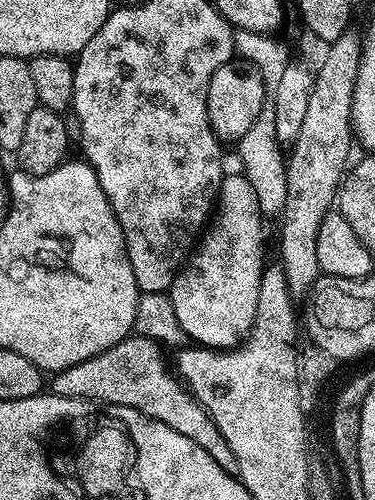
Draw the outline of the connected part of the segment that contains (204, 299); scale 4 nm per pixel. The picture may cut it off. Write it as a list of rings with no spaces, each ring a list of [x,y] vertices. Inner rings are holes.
[[[241,174],[223,175],[212,219],[168,289],[178,327],[194,339],[195,345],[225,350],[238,347],[250,335],[258,313],[256,302],[264,267],[262,223],[264,217],[252,182]]]

